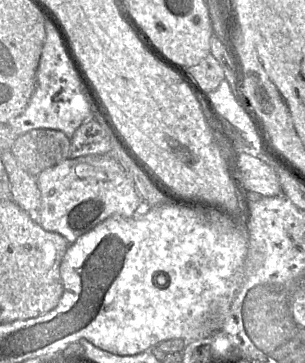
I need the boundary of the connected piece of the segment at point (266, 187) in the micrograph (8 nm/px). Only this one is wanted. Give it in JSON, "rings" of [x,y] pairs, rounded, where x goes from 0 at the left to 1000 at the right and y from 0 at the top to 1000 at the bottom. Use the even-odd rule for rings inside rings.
{"rings":[[[787,419],[784,457],[813,523],[852,532],[859,540],[905,540],[925,532],[911,479],[852,435]]]}

